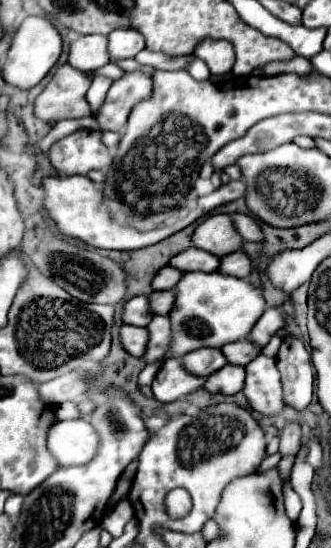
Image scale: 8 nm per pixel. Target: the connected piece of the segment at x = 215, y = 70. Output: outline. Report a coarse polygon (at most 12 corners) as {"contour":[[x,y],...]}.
{"contour":[[204,40],[194,54],[212,74],[228,74],[236,62],[228,40]]}

